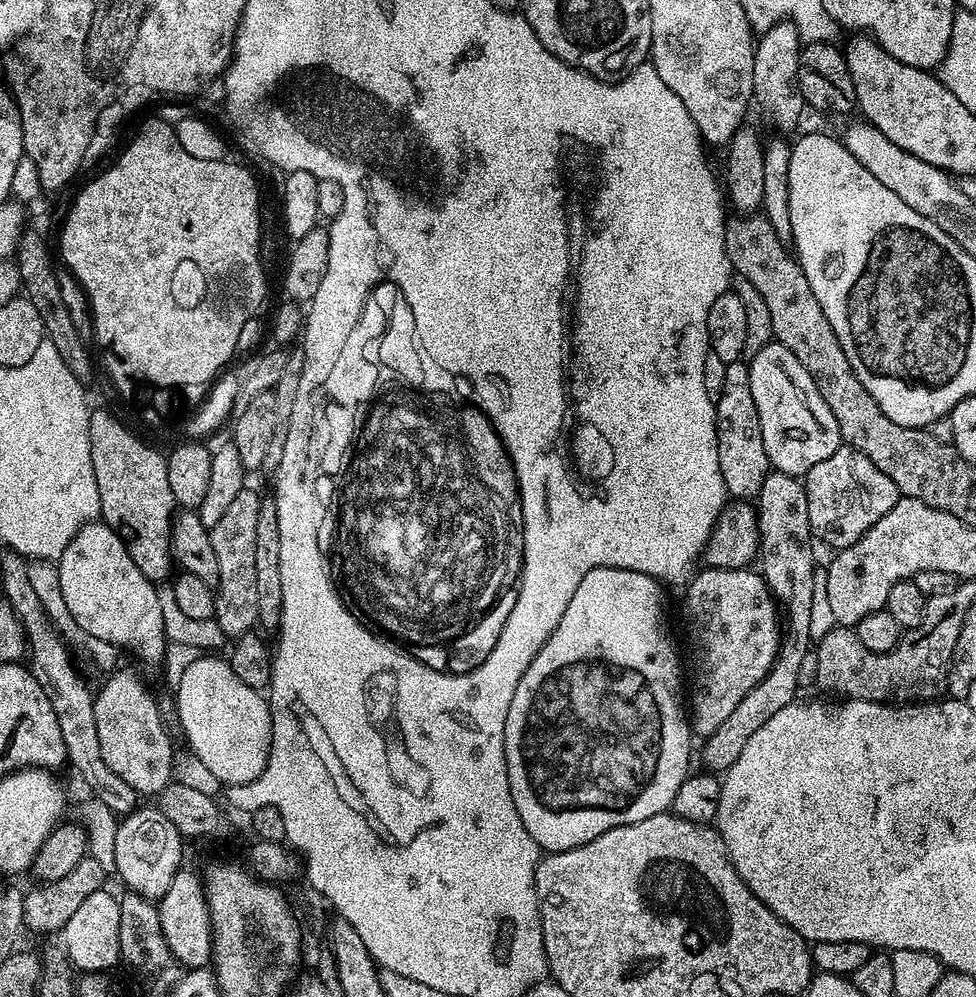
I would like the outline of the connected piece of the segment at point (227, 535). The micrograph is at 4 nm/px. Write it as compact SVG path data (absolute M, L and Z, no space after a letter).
M244 487L226 509L220 521L210 529L210 542L218 558L218 578L214 585L215 619L228 638L245 636L258 624L258 585L254 570L254 542L258 539L258 506L261 493Z

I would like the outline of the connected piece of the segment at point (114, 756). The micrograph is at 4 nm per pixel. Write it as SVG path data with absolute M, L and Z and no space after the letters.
M117 667L107 673L108 681L94 692L94 726L98 726L98 746L102 748L102 758L118 778L132 786L138 794L144 792L159 793L173 779L172 776L172 740L168 737L161 715L157 697L148 693L144 680L132 668Z

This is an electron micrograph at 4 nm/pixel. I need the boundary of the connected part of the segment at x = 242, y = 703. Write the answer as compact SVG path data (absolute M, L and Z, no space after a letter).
M203 654L196 662L186 668L182 680L174 687L176 702L176 719L178 728L184 731L188 744L200 764L224 786L249 784L262 770L268 761L268 751L272 745L272 712L268 701L257 689L246 686L238 674L229 666L227 659L218 658L216 654Z

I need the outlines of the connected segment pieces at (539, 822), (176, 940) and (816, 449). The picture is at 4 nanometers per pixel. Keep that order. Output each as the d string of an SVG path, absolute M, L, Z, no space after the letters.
M595 568L590 570L590 574L586 574L586 578L582 578L582 582L578 582L578 590L574 590L574 598L570 598L570 606L566 606L566 614L562 614L562 622L558 622L554 634L550 634L550 638L544 643L542 650L538 650L538 654L530 662L526 674L522 674L522 682L518 682L518 686L514 690L514 702L510 702L510 710L506 714L506 730L504 731L504 757L508 767L510 794L514 798L514 806L518 810L518 818L522 818L522 826L526 826L526 830L532 835L534 842L540 844L541 849L548 852L565 852L571 848L590 843L594 838L606 834L606 830L614 830L618 826L626 826L627 824L637 824L642 822L642 818L654 818L660 812L669 811L674 802L674 794L678 794L678 786L682 786L682 782L690 774L688 759L694 756L694 748L692 752L694 736L690 731L690 720L686 715L685 709L684 712L680 709L680 656L676 653L676 644L672 641L671 634L668 633L667 622L664 621L663 590L665 591L661 581L657 580L656 577L647 576L634 570L622 570L621 568Z
M184 866L174 874L174 882L170 882L166 894L158 901L158 922L166 938L166 946L170 946L170 954L174 954L180 965L191 970L203 968L209 963L212 956L212 923L199 871L191 872L188 866Z
M778 343L767 344L762 346L762 350L758 350L758 354L754 354L750 358L748 364L748 373L750 374L750 394L754 394L754 405L757 407L758 422L761 426L762 443L765 446L768 455L768 463L777 472L785 472L791 476L804 478L808 471L823 462L826 458L830 458L836 450L842 445L840 431L838 430L838 422L834 422L834 416L828 415L828 434L824 432L824 428L820 426L820 422L816 420L814 412L810 412L808 404L800 404L796 402L796 418L802 426L794 428L794 426L786 426L782 424L782 416L780 416L780 406L778 406L778 398L776 398L776 388L780 384L780 370L784 370L778 364L796 364L798 358L794 358L794 354L790 354L790 350L786 350L786 346Z

